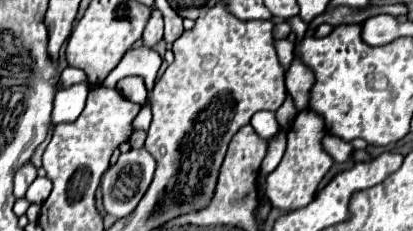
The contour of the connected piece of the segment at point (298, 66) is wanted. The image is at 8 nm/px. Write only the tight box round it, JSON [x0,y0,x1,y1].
[285,59,313,109]

